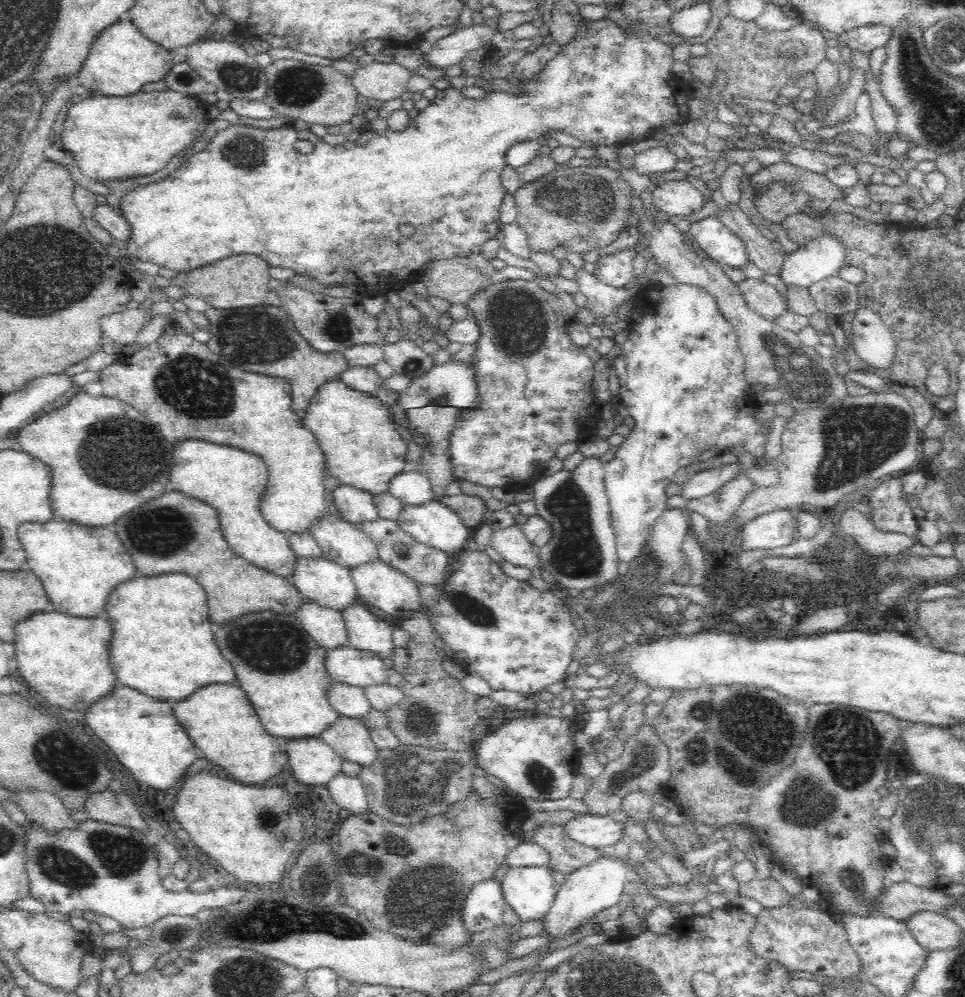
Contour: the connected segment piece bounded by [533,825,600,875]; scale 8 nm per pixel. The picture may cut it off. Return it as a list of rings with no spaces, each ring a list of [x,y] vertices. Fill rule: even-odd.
[[[545,825],[536,831],[533,842],[551,852],[548,866],[564,875],[582,866],[588,866],[600,857],[598,850],[572,841],[559,826]]]

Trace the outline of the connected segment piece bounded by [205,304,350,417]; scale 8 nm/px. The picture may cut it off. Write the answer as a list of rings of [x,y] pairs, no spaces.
[[[269,304],[251,309],[208,309],[208,330],[212,339],[207,342],[210,350],[234,366],[269,377],[280,377],[291,384],[293,409],[304,417],[308,405],[320,386],[338,381],[349,366],[343,354],[338,352],[320,353],[296,331],[295,324],[279,307]]]

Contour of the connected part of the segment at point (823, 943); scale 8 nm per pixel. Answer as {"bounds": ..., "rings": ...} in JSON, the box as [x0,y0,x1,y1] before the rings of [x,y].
{"bounds":[748,904,861,978],"rings":[[[784,904],[776,908],[763,908],[754,918],[754,926],[748,934],[748,951],[754,957],[761,958],[768,964],[780,965],[784,972],[810,972],[828,978],[846,978],[861,972],[858,954],[849,941],[844,921],[823,909],[810,909],[802,906]]]}

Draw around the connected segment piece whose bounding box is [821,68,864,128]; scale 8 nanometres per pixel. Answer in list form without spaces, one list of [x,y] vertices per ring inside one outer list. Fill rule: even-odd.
[[[858,68],[852,69],[851,80],[848,88],[843,91],[835,100],[832,108],[828,111],[827,117],[823,120],[821,126],[844,126],[854,116],[856,99],[864,92],[863,73]]]

